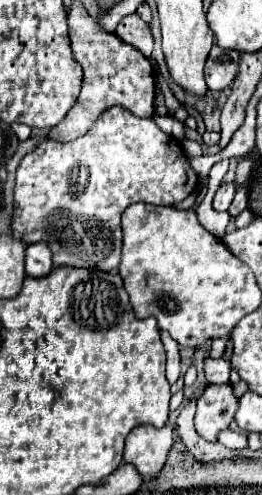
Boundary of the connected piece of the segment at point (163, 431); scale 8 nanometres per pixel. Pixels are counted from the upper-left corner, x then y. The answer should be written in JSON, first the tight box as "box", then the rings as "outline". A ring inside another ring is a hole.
{"box":[123,423,175,477],"outline":[[[171,423],[163,425],[161,429],[153,425],[139,425],[127,435],[123,461],[135,465],[145,477],[157,477],[165,465],[173,439],[175,435]]]}

